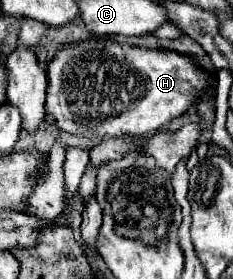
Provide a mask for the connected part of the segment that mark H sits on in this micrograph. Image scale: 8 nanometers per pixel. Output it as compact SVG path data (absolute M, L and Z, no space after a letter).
M109 38L69 42L47 66L45 118L73 136L141 136L181 116L201 92L211 88L211 82L213 78L193 58L171 50L149 50Z

